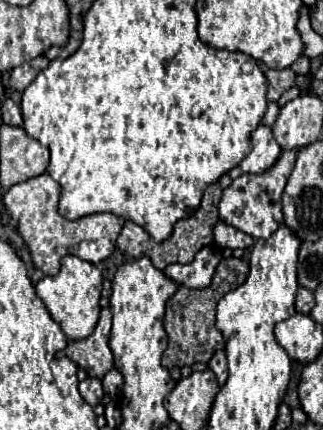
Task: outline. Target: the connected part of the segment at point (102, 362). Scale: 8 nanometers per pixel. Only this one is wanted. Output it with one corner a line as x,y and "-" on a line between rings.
102,308
96,330
84,340
70,342
66,348
66,356
84,368
92,378
104,378
104,374
114,368
114,356
108,346
110,326
112,314
108,308

